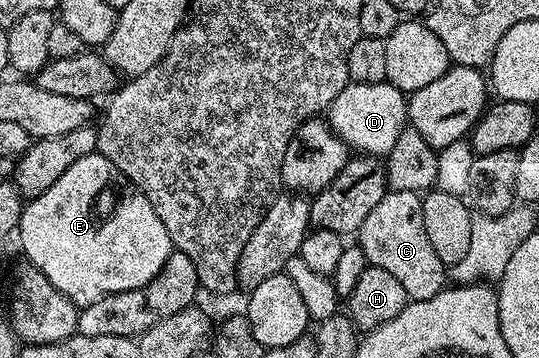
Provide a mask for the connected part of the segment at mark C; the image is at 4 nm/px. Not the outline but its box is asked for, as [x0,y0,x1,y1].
[357,190,449,300]

